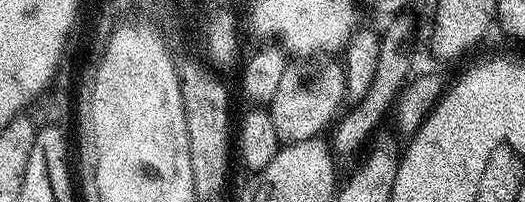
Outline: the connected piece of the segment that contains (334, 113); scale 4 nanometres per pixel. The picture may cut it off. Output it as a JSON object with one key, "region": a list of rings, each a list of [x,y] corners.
{"region":[[[332,56],[305,58],[293,61],[282,72],[278,92],[274,92],[270,103],[274,132],[278,132],[281,143],[310,140],[323,135],[335,123],[345,105],[348,88],[345,63],[336,60]]]}

